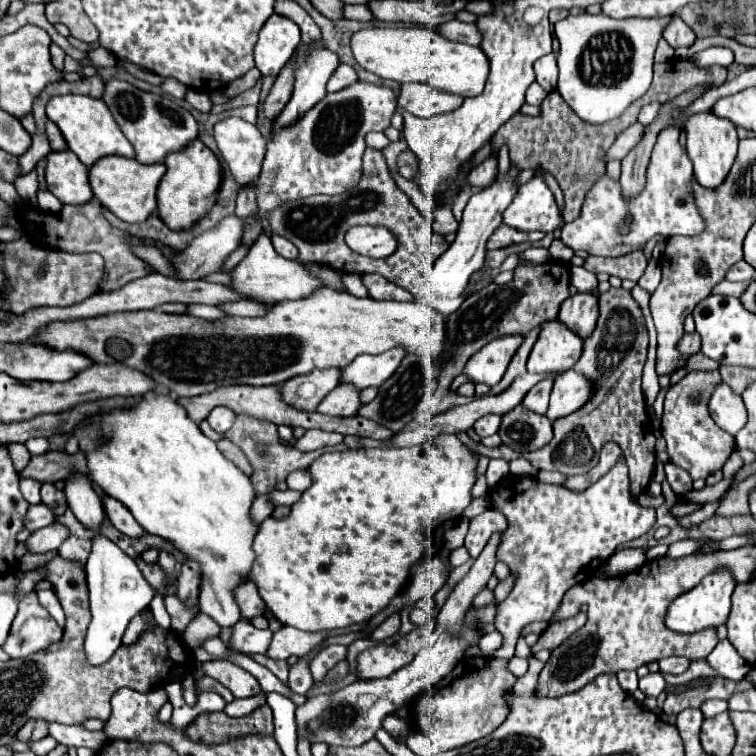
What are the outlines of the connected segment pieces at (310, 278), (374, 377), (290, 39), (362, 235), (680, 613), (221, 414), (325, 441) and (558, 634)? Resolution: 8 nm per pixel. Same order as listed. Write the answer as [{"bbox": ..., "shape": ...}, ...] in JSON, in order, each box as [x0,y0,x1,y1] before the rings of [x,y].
[{"bbox":[230,234,326,304],"shape":[[[266,234],[258,238],[258,242],[250,248],[248,256],[230,272],[232,274],[232,288],[246,298],[252,298],[262,304],[274,304],[282,300],[302,300],[308,298],[316,288],[326,286],[320,278],[310,274],[304,264],[282,258],[274,248]]]},{"bbox":[340,348,404,390],"shape":[[[398,348],[378,356],[362,354],[342,370],[340,384],[350,384],[356,390],[364,390],[370,386],[380,388],[400,366],[402,358],[404,358],[404,350],[398,350]]]},{"bbox":[254,14,300,76],"shape":[[[272,14],[260,30],[260,38],[254,46],[256,68],[262,76],[276,76],[282,66],[292,58],[300,44],[300,28],[284,16]]]},{"bbox":[346,226,398,258],"shape":[[[352,226],[346,232],[346,244],[358,254],[386,258],[394,254],[398,240],[386,226]]]},{"bbox":[664,570,734,634],"shape":[[[718,570],[706,578],[702,578],[700,586],[694,586],[694,590],[688,590],[686,594],[680,594],[666,610],[664,624],[668,630],[680,632],[680,634],[694,634],[706,628],[718,628],[720,624],[726,624],[730,614],[730,596],[734,592],[734,578],[728,570]]]},{"bbox":[206,406,236,434],"shape":[[[218,406],[218,408],[212,410],[212,414],[208,414],[206,420],[208,420],[208,424],[210,424],[216,432],[224,434],[226,430],[232,428],[234,418],[236,418],[236,414],[234,414],[232,410],[228,410],[228,408],[224,408],[224,406]]]},{"bbox":[294,430,344,452],"shape":[[[306,430],[306,434],[296,440],[294,448],[300,452],[312,452],[312,450],[320,450],[326,446],[336,446],[344,440],[342,434],[334,434],[334,432],[322,432],[322,430]]]},{"bbox":[530,616,586,654],"shape":[[[574,616],[562,622],[554,622],[550,624],[538,638],[538,642],[530,648],[532,654],[536,654],[538,650],[554,650],[558,644],[562,644],[568,636],[572,636],[576,630],[580,630],[580,626],[584,626],[586,616]]]}]

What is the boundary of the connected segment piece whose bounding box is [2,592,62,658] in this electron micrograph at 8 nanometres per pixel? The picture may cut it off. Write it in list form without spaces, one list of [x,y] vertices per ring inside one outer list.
[[[32,592],[28,596],[22,596],[18,614],[12,622],[10,634],[2,650],[10,658],[28,658],[38,650],[46,650],[52,642],[58,642],[60,638],[62,628],[54,622],[54,618]]]

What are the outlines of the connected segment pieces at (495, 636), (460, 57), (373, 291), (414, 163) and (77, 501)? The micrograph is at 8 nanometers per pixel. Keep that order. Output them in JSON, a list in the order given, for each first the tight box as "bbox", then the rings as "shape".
[{"bbox":[478,630,502,654],"shape":[[[494,630],[494,632],[484,634],[484,636],[480,638],[480,642],[478,642],[478,646],[482,648],[482,652],[484,652],[484,654],[494,652],[496,648],[500,648],[500,644],[502,644],[502,634],[498,634],[496,630]]]},{"bbox":[352,28,488,98],"shape":[[[366,28],[352,36],[356,62],[384,80],[422,82],[438,92],[458,94],[462,98],[478,96],[488,78],[488,58],[482,48],[450,42],[436,30],[420,28]]]},{"bbox":[362,274,412,300],"shape":[[[364,274],[362,282],[374,300],[412,300],[410,292],[406,292],[398,286],[392,286],[380,274]]]},{"bbox":[398,150,418,178],"shape":[[[404,150],[398,156],[398,174],[404,176],[404,178],[410,178],[416,172],[418,172],[418,158],[410,150]]]},{"bbox":[64,474,104,530],"shape":[[[80,474],[70,476],[66,480],[64,494],[68,498],[68,506],[86,528],[94,530],[100,526],[104,518],[104,506],[96,496],[96,492],[92,490],[88,476],[80,476]]]}]

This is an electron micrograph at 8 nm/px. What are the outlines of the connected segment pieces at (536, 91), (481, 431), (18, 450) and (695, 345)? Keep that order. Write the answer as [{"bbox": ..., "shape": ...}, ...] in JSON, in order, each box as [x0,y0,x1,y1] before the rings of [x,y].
[{"bbox":[526,82,548,106],"shape":[[[534,82],[534,84],[528,88],[526,102],[528,102],[528,104],[536,104],[536,106],[540,106],[540,104],[542,104],[542,100],[546,98],[546,94],[548,94],[548,92],[544,92],[544,90]]]},{"bbox":[474,414,500,438],"shape":[[[488,414],[486,418],[480,418],[480,420],[474,424],[474,432],[476,432],[480,438],[496,434],[498,428],[500,428],[500,416],[496,416],[496,414]]]},{"bbox":[10,444,30,472],"shape":[[[10,444],[10,456],[18,472],[22,472],[22,468],[26,468],[26,464],[30,462],[30,452],[24,444]]]},{"bbox":[678,332,700,356],"shape":[[[694,332],[694,334],[684,334],[682,340],[678,342],[678,350],[680,350],[680,354],[684,354],[684,356],[698,354],[698,352],[700,352],[700,338],[698,338],[698,334],[696,334],[696,332]]]}]

